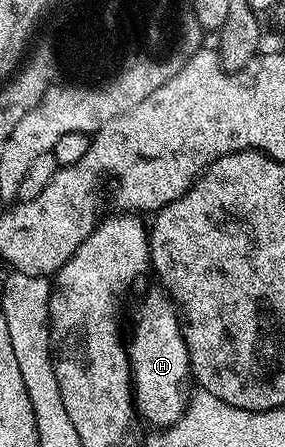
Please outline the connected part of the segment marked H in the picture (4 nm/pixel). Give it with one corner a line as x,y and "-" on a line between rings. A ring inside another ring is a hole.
158,291
149,293
139,308
135,329
129,332
127,356
131,359
131,378
138,415
162,430
176,424
187,409
187,380
189,384
193,375
181,317
166,291

